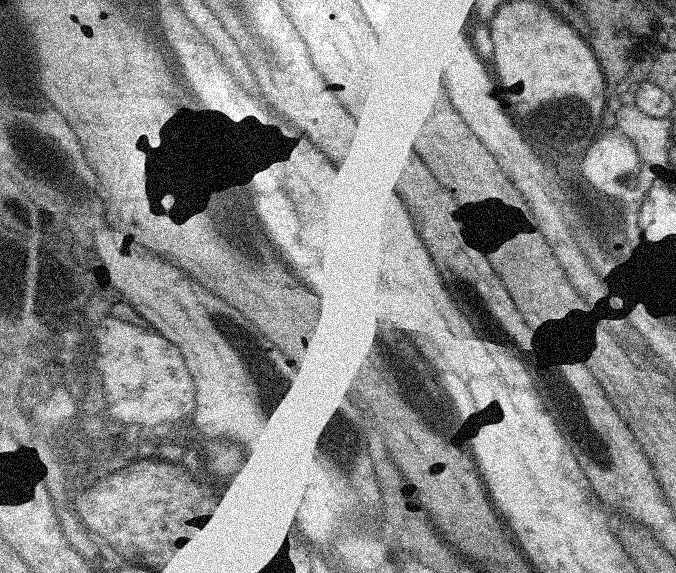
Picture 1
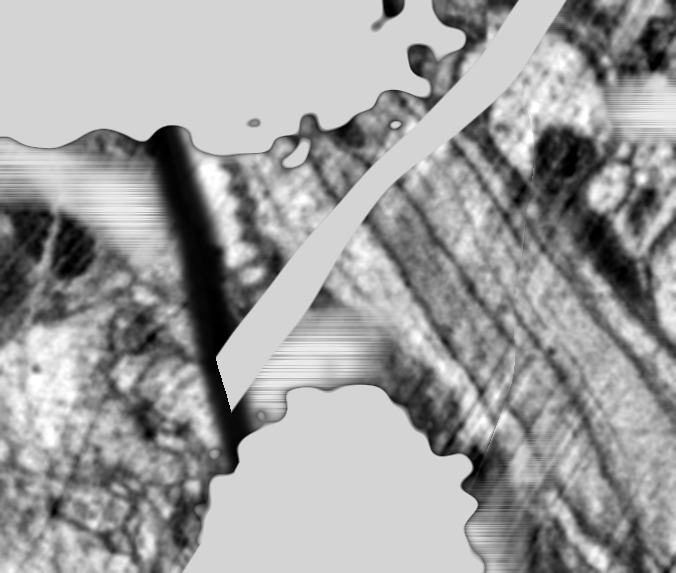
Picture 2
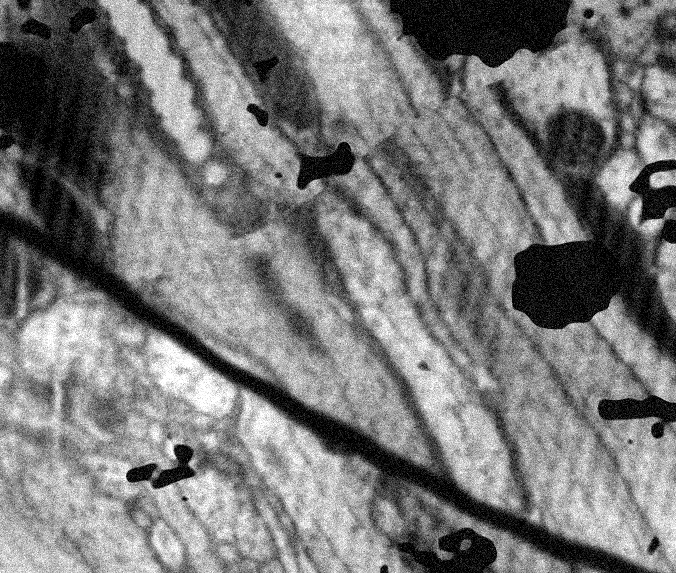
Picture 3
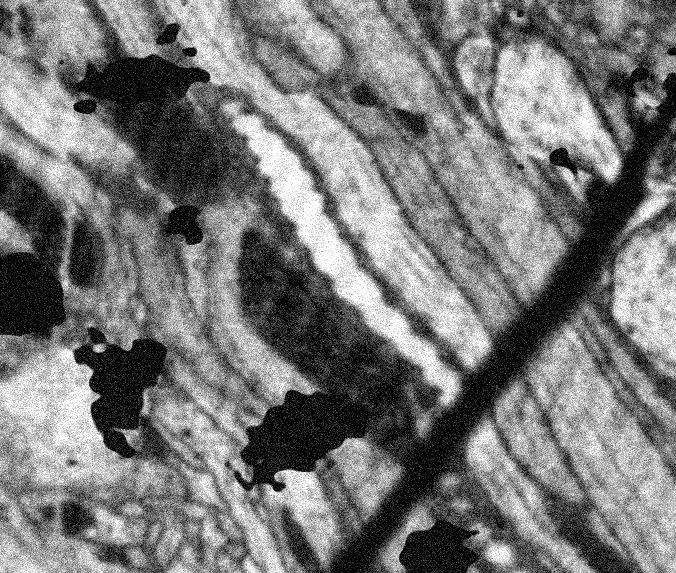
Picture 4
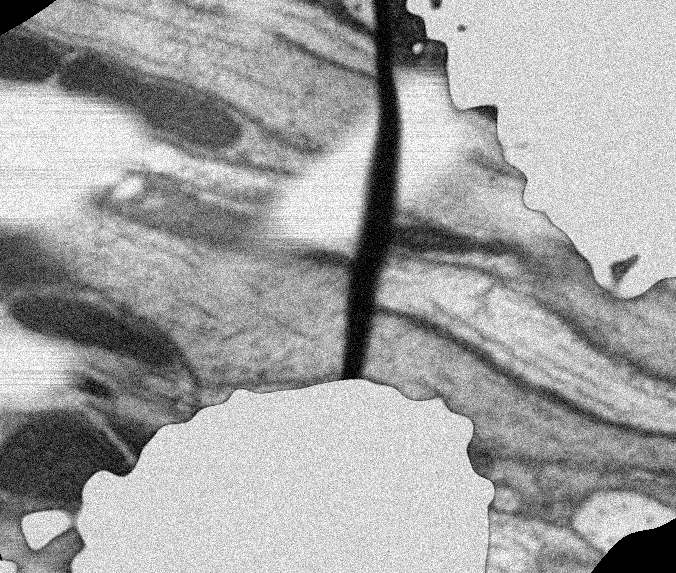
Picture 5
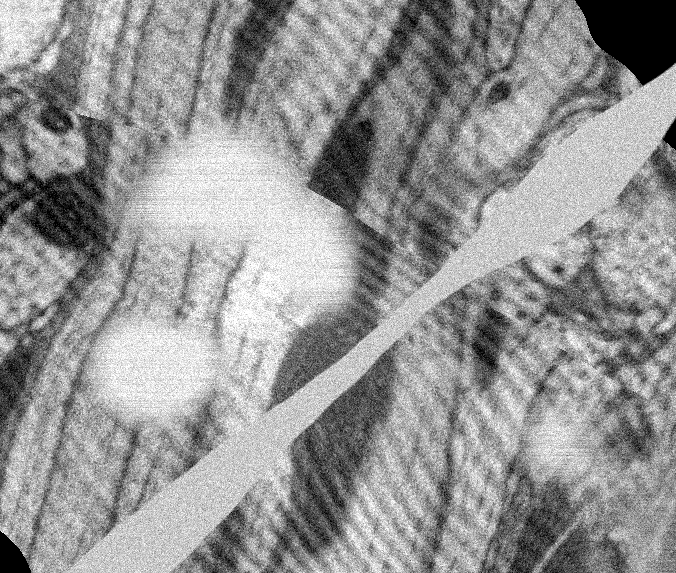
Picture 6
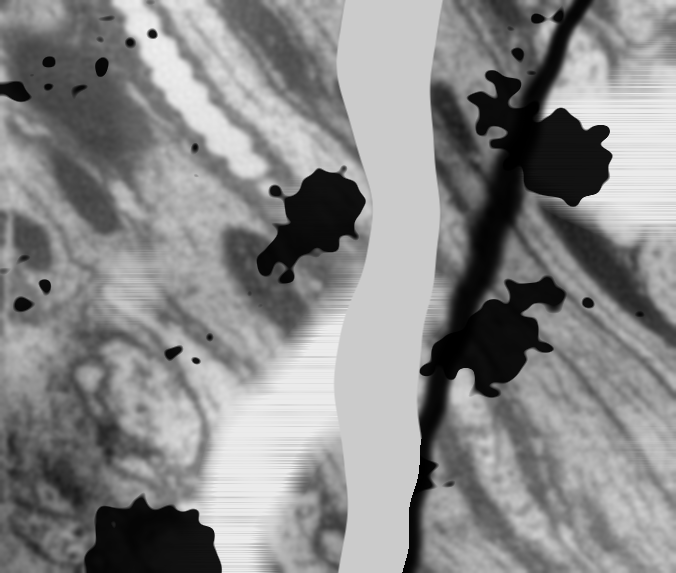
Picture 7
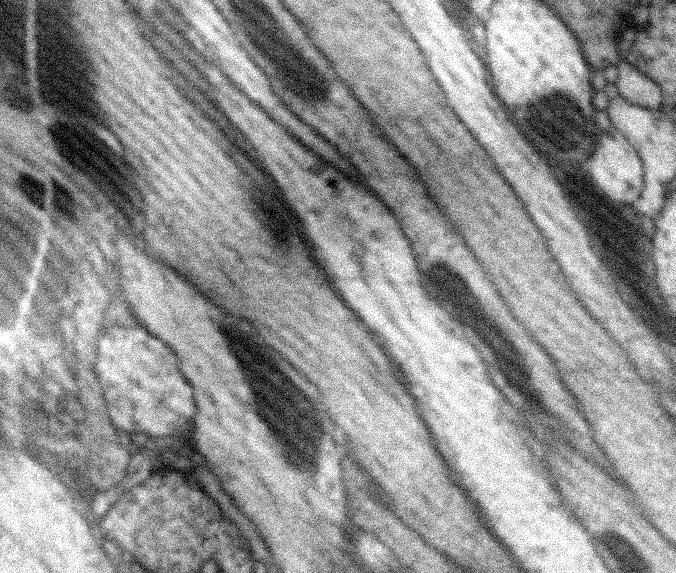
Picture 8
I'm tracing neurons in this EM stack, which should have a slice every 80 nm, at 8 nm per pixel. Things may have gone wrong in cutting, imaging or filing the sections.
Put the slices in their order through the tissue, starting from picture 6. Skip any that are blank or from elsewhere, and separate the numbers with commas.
6, 1, 8, 5, 3, 7, 2, 4

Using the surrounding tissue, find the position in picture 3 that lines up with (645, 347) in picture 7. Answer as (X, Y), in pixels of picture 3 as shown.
(638, 355)

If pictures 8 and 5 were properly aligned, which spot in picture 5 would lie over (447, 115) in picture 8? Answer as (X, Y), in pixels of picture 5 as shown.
(329, 71)

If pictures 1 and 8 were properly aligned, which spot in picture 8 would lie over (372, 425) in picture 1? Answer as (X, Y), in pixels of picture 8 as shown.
(330, 402)

